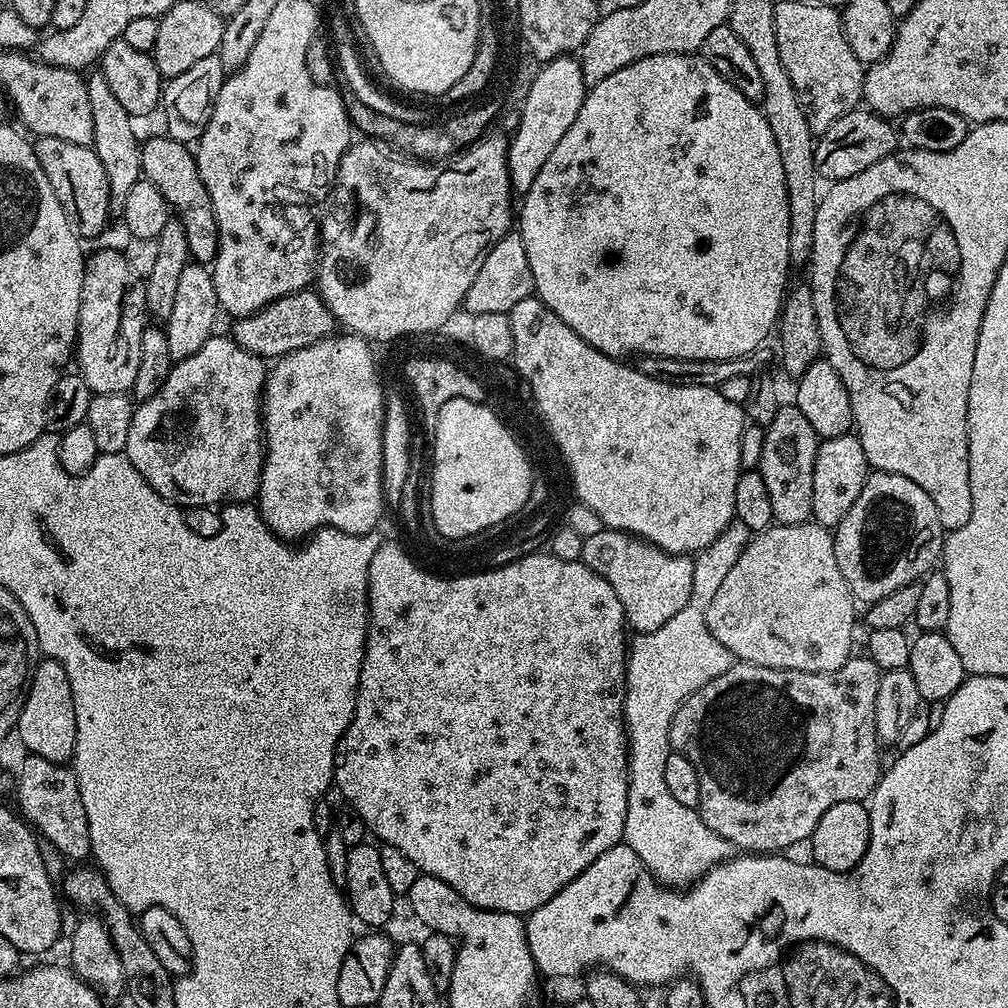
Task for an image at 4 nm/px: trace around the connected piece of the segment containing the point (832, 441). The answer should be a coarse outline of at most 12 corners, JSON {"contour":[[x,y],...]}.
{"contour":[[855,434],[820,440],[812,520],[839,529],[870,474]]}

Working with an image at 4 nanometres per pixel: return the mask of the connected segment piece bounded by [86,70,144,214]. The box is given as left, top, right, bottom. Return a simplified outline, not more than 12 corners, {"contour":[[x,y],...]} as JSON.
{"contour":[[98,70],[86,80],[90,147],[123,213],[143,177],[134,118]]}

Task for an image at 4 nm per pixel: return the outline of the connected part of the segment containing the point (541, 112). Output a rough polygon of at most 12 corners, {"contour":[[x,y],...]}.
{"contour":[[579,59],[541,67],[508,145],[513,193],[534,186],[582,110]]}

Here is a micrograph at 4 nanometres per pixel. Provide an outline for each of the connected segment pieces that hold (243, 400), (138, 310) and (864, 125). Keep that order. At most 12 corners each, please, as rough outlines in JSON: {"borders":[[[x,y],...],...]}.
{"borders":[[[211,336],[123,450],[184,508],[248,502],[266,364]],[[123,251],[87,257],[74,360],[131,393],[147,311]],[[864,106],[816,140],[817,177],[854,178],[891,156],[891,119]]]}

